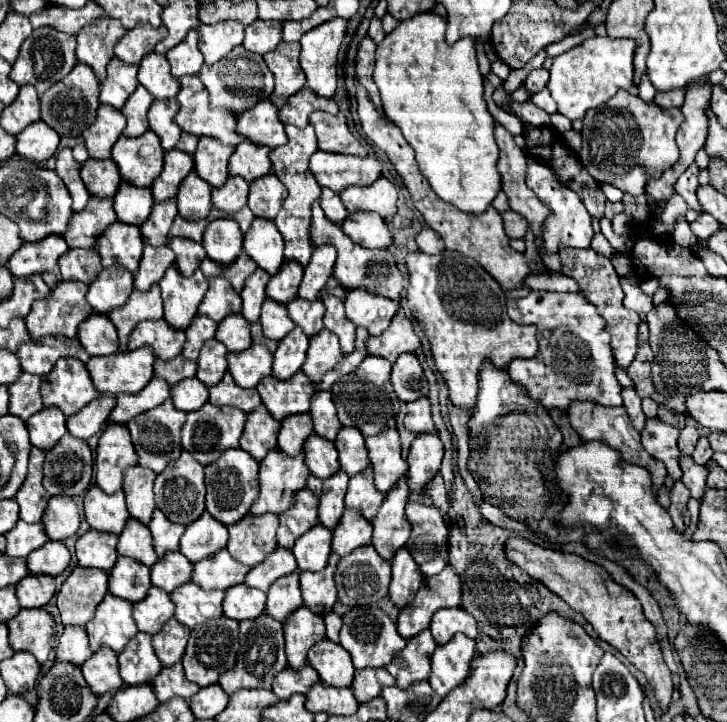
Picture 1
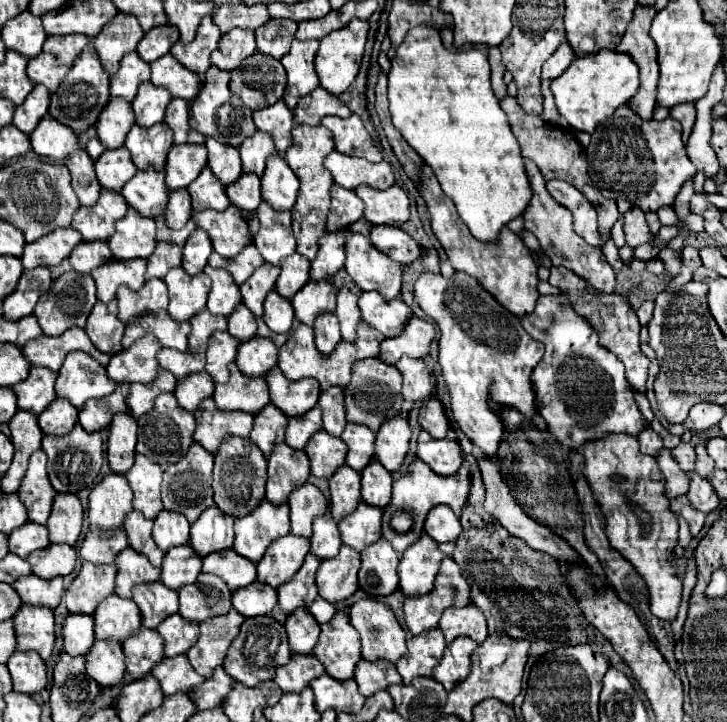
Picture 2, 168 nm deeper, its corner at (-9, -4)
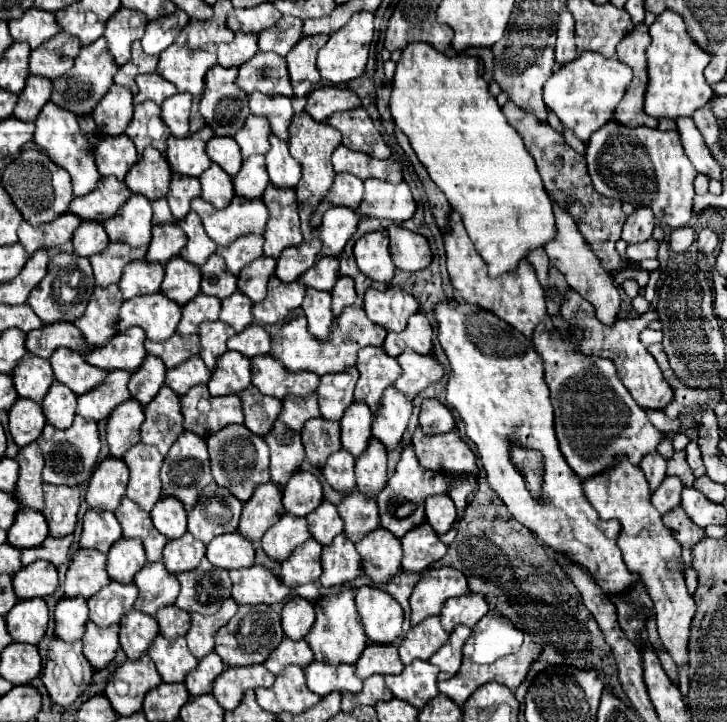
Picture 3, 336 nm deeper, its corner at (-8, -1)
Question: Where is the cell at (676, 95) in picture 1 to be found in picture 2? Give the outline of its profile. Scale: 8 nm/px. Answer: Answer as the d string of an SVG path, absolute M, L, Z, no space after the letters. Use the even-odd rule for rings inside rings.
M693 103L677 105L675 109L671 109L671 117L681 123L681 127L683 127L683 143L687 145L689 135L691 135L693 125L695 125L695 105Z

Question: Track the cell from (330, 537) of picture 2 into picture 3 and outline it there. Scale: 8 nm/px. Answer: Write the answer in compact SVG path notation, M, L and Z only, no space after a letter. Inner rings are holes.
M326 500L310 516L306 516L306 520L308 520L308 528L310 528L312 538L316 542L320 542L322 546L330 546L334 536L338 536L344 530L342 518L338 516L336 506Z

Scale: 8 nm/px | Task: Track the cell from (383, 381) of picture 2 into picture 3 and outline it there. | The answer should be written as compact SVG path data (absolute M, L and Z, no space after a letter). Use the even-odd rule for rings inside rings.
M362 348L358 352L356 368L360 372L360 378L356 382L354 400L368 404L372 412L378 410L382 392L396 382L400 376L400 366L396 358L388 356L382 348Z

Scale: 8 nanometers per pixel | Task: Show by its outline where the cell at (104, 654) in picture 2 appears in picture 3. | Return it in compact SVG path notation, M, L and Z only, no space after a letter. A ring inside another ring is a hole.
M94 622L86 624L86 634L82 638L84 642L84 656L92 664L94 670L104 670L114 660L116 650L120 648L118 642L118 626L110 628L98 628Z

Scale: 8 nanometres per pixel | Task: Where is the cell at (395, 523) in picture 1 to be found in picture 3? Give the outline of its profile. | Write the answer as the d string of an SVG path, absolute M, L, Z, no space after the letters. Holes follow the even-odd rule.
M404 446L394 476L388 480L388 486L384 488L384 492L376 498L378 508L380 508L382 526L384 526L386 530L390 530L396 538L402 538L408 530L412 530L414 526L420 526L420 524L424 522L424 500L426 500L428 496L448 494L454 484L466 482L466 480L470 480L470 478L472 478L472 474L464 474L464 472L458 474L458 476L448 478L448 476L442 474L442 472L426 470L426 468L420 466L420 462L418 462L418 458L416 458L412 446Z

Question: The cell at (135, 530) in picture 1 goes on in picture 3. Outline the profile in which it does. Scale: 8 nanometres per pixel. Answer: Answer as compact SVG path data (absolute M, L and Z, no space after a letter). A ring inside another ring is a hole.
M124 498L114 514L122 526L124 538L140 538L144 542L148 562L162 560L162 548L166 544L166 538L154 528L148 512L140 510L130 498Z

